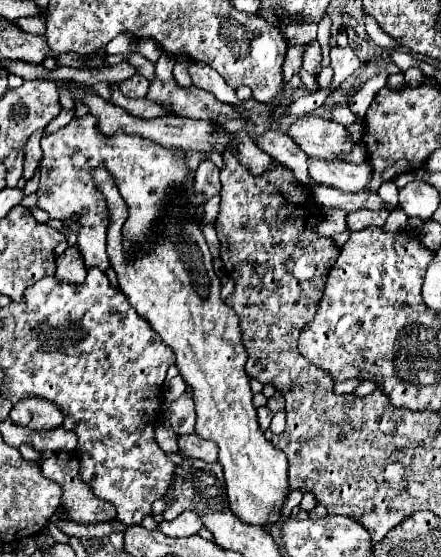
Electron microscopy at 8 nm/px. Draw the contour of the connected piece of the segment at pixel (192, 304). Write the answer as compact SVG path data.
M96 169L96 187L104 193L110 211L108 255L118 275L118 283L128 303L154 327L162 341L174 351L176 367L192 389L196 403L196 429L202 439L218 445L218 463L224 469L226 493L232 513L250 525L264 525L274 507L288 499L288 461L274 449L258 427L256 407L252 405L250 379L244 371L246 349L236 313L220 299L220 279L212 269L212 255L202 229L186 215L182 205L174 205L166 217L168 231L152 247L148 257L124 261L122 225L126 221L126 203L120 197L112 175Z

